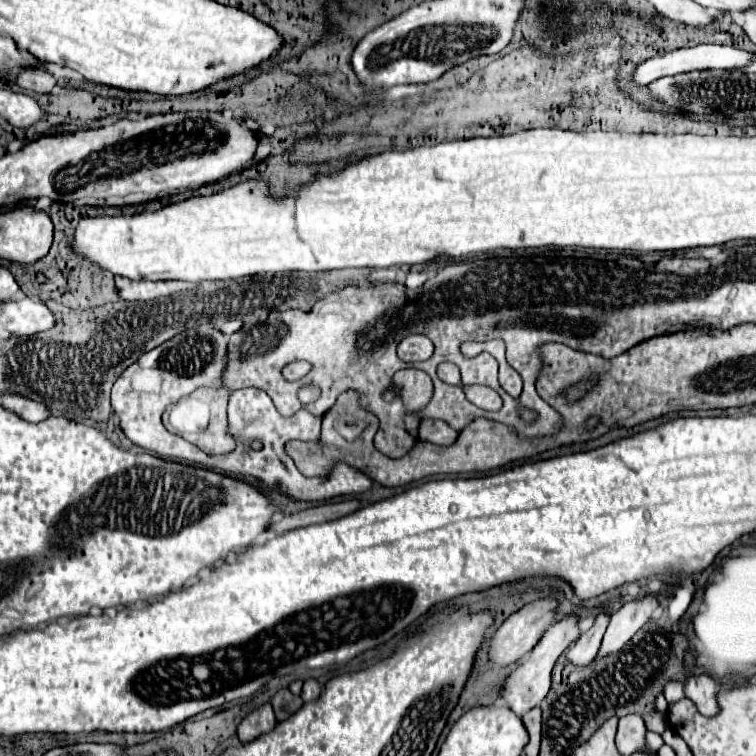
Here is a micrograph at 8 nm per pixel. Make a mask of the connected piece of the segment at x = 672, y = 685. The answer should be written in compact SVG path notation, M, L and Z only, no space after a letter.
M668 682L664 686L664 696L666 696L668 704L680 702L684 698L684 684L682 682Z

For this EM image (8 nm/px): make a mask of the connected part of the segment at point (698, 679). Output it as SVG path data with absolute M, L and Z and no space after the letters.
M692 676L686 682L686 698L694 702L694 706L702 716L710 718L720 712L718 694L720 694L720 688L710 676Z

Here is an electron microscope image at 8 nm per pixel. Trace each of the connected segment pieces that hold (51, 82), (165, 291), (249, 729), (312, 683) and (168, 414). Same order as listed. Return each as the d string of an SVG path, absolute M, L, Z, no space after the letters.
M40 68L40 70L20 70L16 84L24 90L32 90L32 92L38 92L38 94L50 94L56 88L56 78L44 68Z
M116 276L116 288L120 292L120 298L124 300L156 300L156 298L166 298L178 292L186 292L196 288L190 282L152 282L152 280L130 280L126 276Z
M264 704L262 708L254 710L252 714L248 714L240 726L238 726L238 738L242 744L248 744L252 740L256 740L262 734L272 732L272 728L276 728L276 718L272 712L270 704Z
M306 680L300 696L302 696L302 700L304 700L304 702L314 702L314 700L318 700L318 696L320 696L320 694L322 694L320 684L318 684L316 680Z
M196 390L194 394L182 398L180 402L172 404L166 412L164 412L164 426L170 432L180 434L182 438L186 438L188 442L200 446L208 456L216 456L216 454L226 454L232 452L238 444L238 440L234 440L228 434L228 418L226 418L226 390Z

